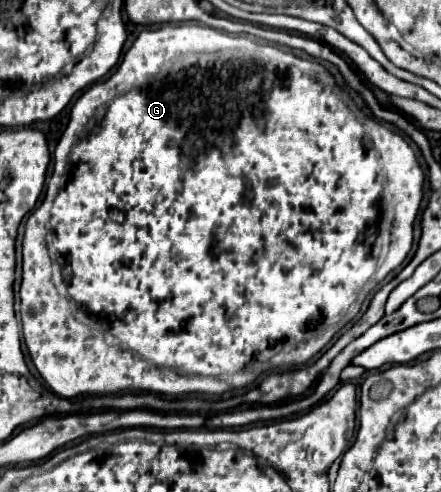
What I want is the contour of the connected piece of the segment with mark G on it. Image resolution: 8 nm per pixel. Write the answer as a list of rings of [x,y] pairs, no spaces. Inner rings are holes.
[[[178,21],[178,23],[164,23],[159,29],[145,28],[125,53],[124,59],[110,79],[94,83],[72,107],[70,123],[62,133],[60,143],[54,149],[54,173],[48,185],[48,197],[46,201],[42,201],[38,209],[32,211],[32,215],[26,221],[24,241],[22,241],[24,261],[22,261],[22,285],[20,285],[20,315],[22,315],[24,341],[32,357],[32,363],[36,365],[42,379],[56,391],[56,395],[64,399],[72,399],[86,393],[110,395],[120,391],[148,391],[148,393],[162,393],[174,397],[190,395],[190,393],[220,395],[230,389],[240,389],[254,383],[264,371],[280,369],[280,367],[300,367],[308,359],[312,359],[356,315],[352,313],[344,317],[352,303],[360,300],[362,287],[368,283],[368,279],[372,279],[382,261],[386,258],[384,265],[380,265],[382,269],[378,277],[386,277],[388,271],[392,271],[406,259],[406,255],[412,249],[414,221],[422,205],[422,197],[424,197],[424,171],[410,143],[390,125],[384,125],[362,112],[319,61],[296,57],[290,48],[280,47],[254,35],[226,33],[208,27],[200,21]],[[230,135],[232,135],[232,145],[222,147],[224,139]],[[378,151],[386,151],[388,175],[380,165]],[[386,183],[390,187],[394,199],[392,203],[396,207],[394,227],[392,224],[395,210],[390,207],[382,209],[378,203]],[[288,225],[290,225],[292,247],[290,245],[286,247],[286,243],[290,243],[286,241],[284,235]],[[56,262],[62,265],[62,277],[65,281],[62,286],[53,284],[52,269]]]

